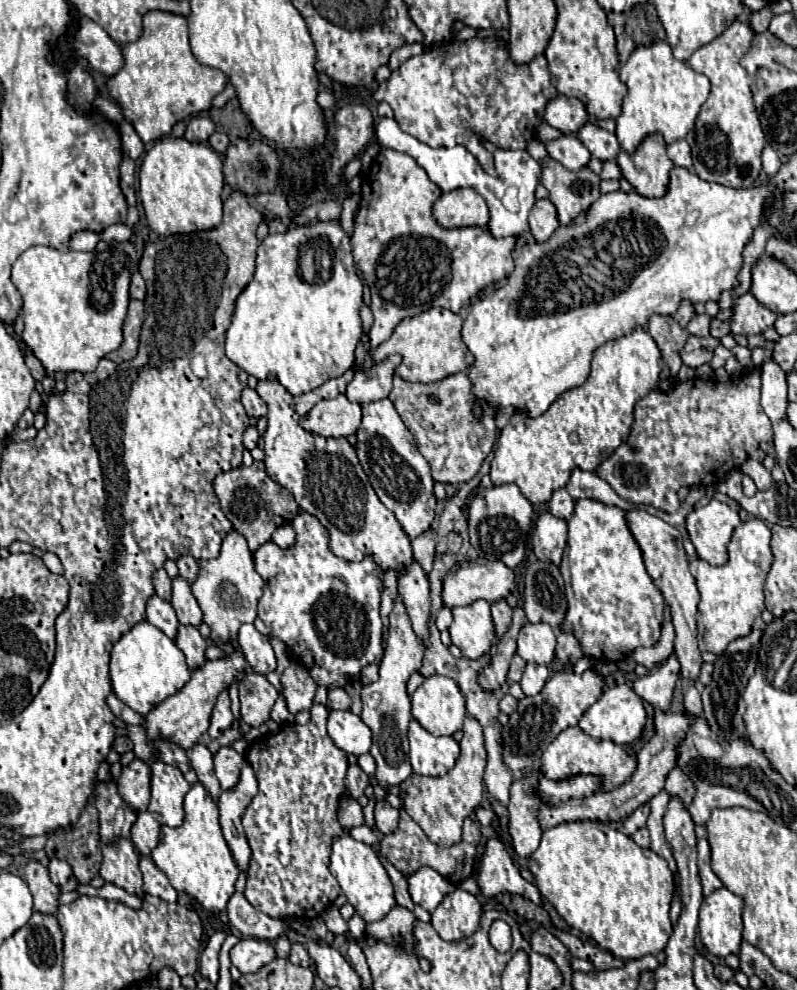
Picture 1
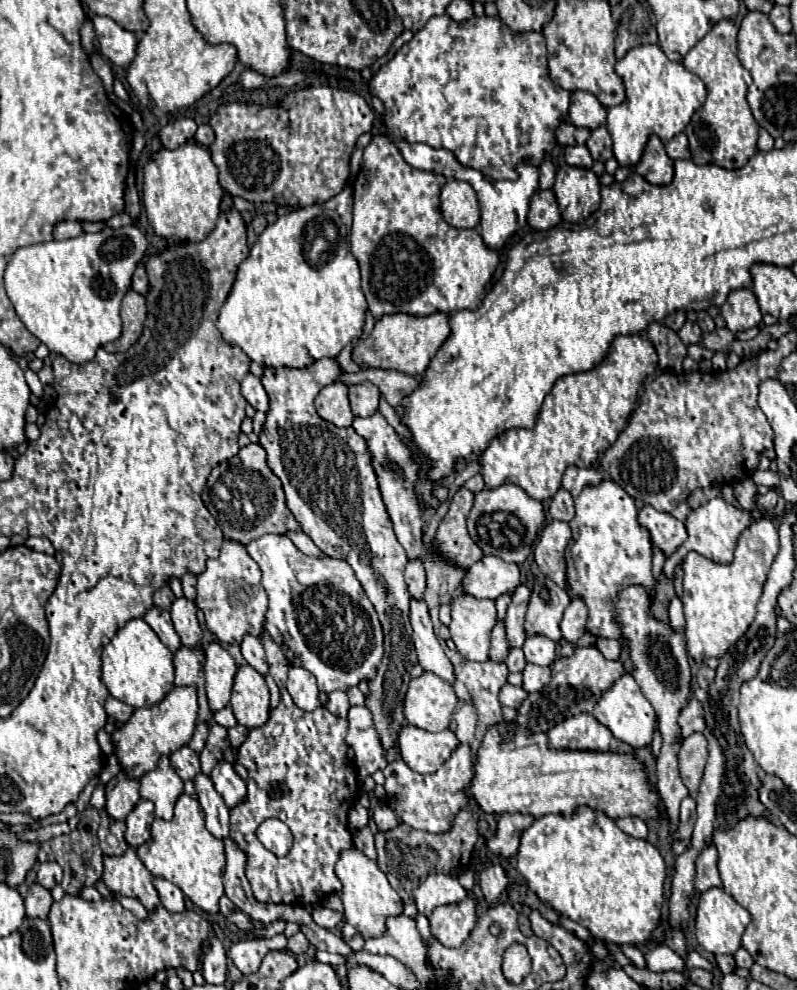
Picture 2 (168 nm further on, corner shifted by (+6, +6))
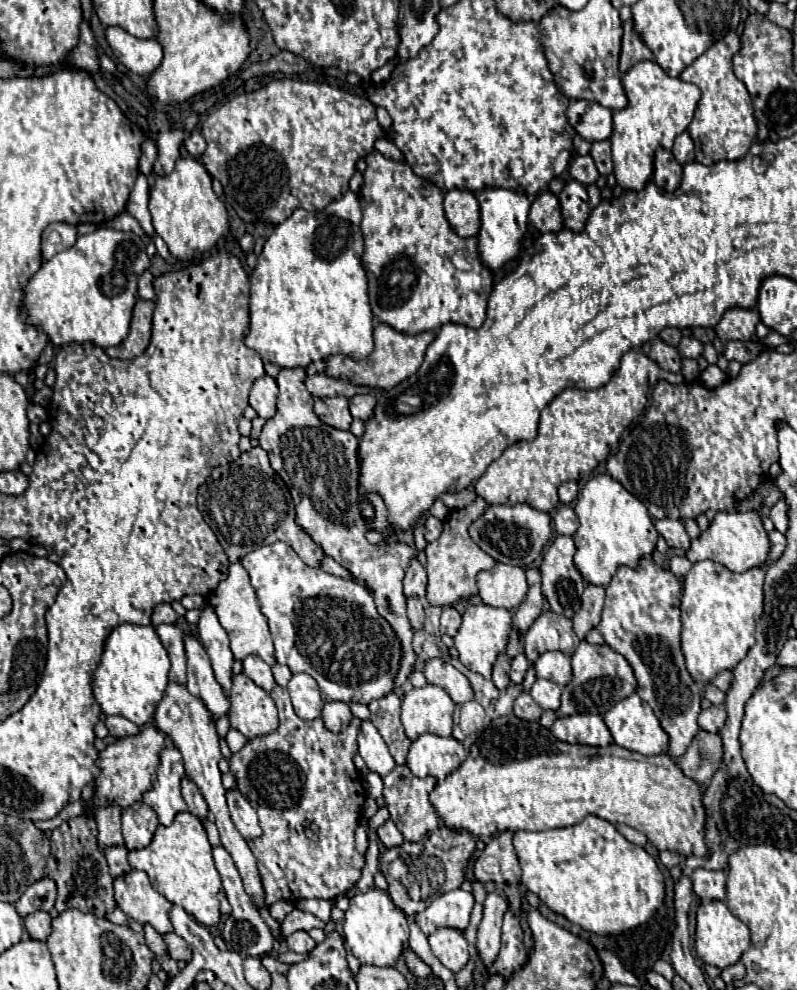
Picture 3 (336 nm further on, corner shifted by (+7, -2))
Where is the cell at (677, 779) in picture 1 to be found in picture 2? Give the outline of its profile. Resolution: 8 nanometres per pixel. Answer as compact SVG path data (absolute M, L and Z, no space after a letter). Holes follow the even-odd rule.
M701 732L691 734L689 738L683 740L681 752L679 752L679 770L681 770L681 780L689 788L691 794L697 792L701 784L701 774L707 762L707 742Z

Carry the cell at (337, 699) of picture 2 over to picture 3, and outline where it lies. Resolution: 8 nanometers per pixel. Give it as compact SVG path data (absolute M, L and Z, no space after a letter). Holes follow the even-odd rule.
M326 702L322 708L322 720L332 732L346 730L348 722L352 720L350 706L346 702Z

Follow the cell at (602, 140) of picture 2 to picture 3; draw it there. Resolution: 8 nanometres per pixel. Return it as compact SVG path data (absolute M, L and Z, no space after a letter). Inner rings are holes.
M600 140L592 142L590 156L594 158L594 164L600 174L608 176L612 172L612 156L610 156L610 140Z

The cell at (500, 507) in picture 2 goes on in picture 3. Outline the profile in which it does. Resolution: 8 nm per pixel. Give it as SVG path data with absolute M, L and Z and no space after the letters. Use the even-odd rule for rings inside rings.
M498 504L488 506L486 512L472 522L468 532L474 544L488 556L492 556L496 562L528 568L536 562L536 558L542 554L542 548L548 544L552 536L550 524L552 522L546 512L540 512L528 504L514 504L514 506Z

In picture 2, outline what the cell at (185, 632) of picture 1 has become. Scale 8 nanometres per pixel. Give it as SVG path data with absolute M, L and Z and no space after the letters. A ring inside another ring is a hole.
M181 646L175 652L173 666L175 666L175 686L193 686L197 690L197 702L199 702L199 718L203 722L213 720L213 712L209 710L207 696L205 696L205 676L203 676L203 662L205 654L203 648L189 650Z

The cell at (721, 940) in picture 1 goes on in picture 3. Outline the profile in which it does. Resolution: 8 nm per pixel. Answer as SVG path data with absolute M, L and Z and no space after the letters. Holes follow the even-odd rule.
M712 900L698 906L698 922L696 922L696 954L712 966L726 968L736 964L740 956L750 948L750 930L744 922L740 922L724 902Z

